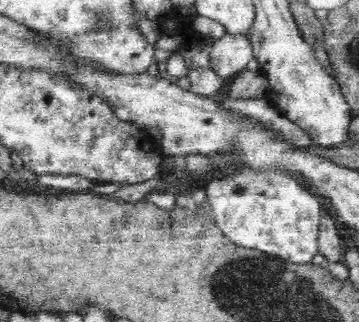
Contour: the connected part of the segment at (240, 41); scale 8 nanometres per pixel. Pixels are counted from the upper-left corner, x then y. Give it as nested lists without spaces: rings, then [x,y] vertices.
[[[225,34],[212,41],[209,51],[210,68],[223,80],[236,76],[247,69],[247,63],[254,58],[252,44],[248,37]]]

